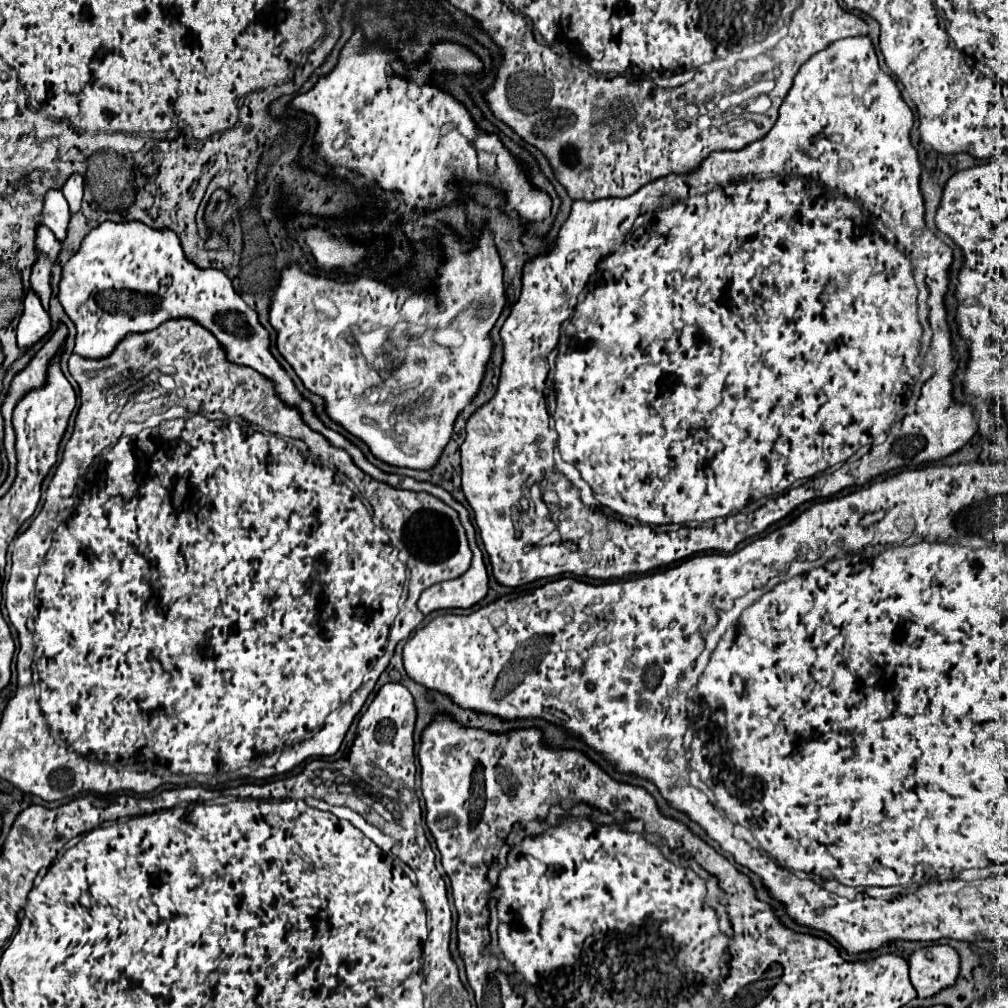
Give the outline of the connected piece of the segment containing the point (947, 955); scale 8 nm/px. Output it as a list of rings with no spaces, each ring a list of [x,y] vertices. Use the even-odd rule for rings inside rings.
[[[929,944],[909,956],[911,982],[921,998],[933,996],[945,986],[955,984],[959,972],[959,954],[947,944]]]

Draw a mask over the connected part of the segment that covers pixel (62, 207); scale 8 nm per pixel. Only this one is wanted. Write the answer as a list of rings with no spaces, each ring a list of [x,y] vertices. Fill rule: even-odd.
[[[47,190],[43,196],[43,208],[41,208],[41,222],[55,234],[55,238],[61,242],[65,238],[65,230],[69,224],[69,206],[61,194],[61,190]]]

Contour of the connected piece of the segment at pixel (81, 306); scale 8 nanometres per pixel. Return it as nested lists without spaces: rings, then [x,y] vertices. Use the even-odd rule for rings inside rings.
[[[103,222],[89,230],[89,234],[83,238],[79,250],[69,258],[69,262],[63,266],[61,282],[59,282],[59,302],[63,304],[65,312],[77,326],[77,340],[75,340],[75,352],[85,358],[105,358],[111,354],[115,344],[129,332],[147,332],[157,328],[161,322],[171,318],[193,318],[201,326],[205,326],[209,332],[215,334],[215,338],[221,342],[221,346],[227,352],[227,358],[235,364],[245,364],[257,370],[259,374],[271,378],[275,382],[275,390],[279,398],[287,404],[295,404],[295,408],[301,412],[303,420],[317,432],[321,432],[333,446],[343,448],[349,452],[353,462],[371,478],[391,484],[395,488],[407,488],[407,490],[425,490],[439,500],[443,500],[447,506],[459,512],[461,524],[467,530],[469,546],[473,550],[471,568],[447,582],[439,582],[431,588],[427,588],[417,602],[417,608],[423,614],[429,614],[433,610],[443,608],[471,608],[477,604],[489,588],[487,568],[483,564],[483,554],[477,548],[475,542],[475,530],[469,522],[469,512],[441,486],[431,482],[419,482],[409,476],[389,474],[379,470],[375,464],[371,464],[365,454],[343,434],[327,428],[321,418],[315,414],[313,404],[305,400],[299,390],[295,388],[293,380],[287,376],[283,366],[273,358],[269,350],[269,332],[261,326],[257,312],[249,308],[243,298],[233,290],[231,280],[217,268],[199,268],[195,262],[191,262],[183,248],[179,236],[169,228],[151,228],[143,222]]]

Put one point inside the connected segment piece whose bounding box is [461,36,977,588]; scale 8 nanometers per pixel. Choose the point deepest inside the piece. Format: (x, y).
(695, 382)

